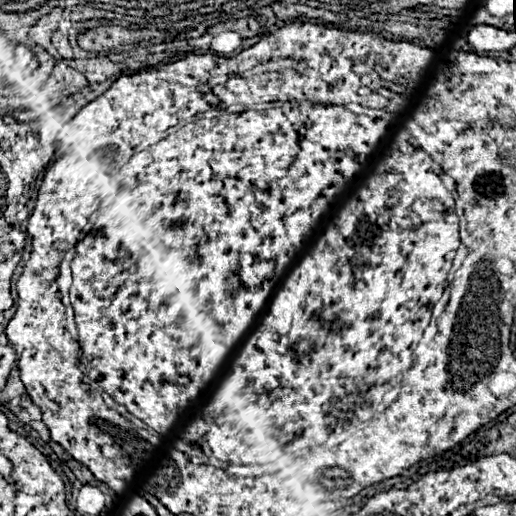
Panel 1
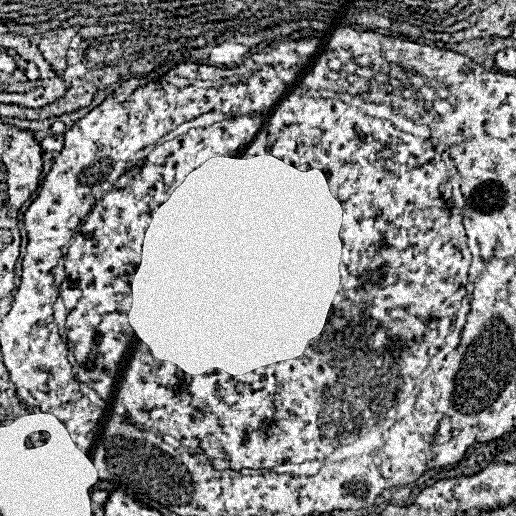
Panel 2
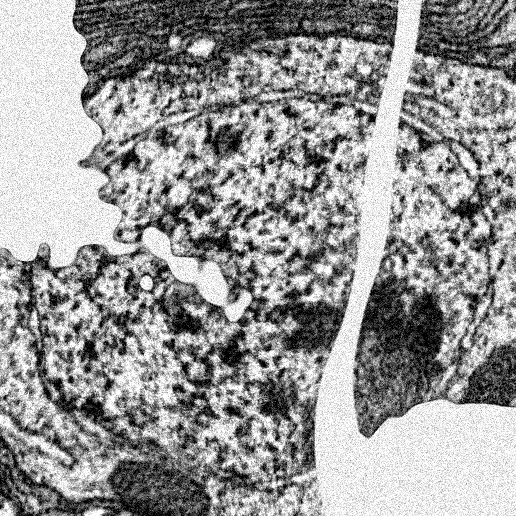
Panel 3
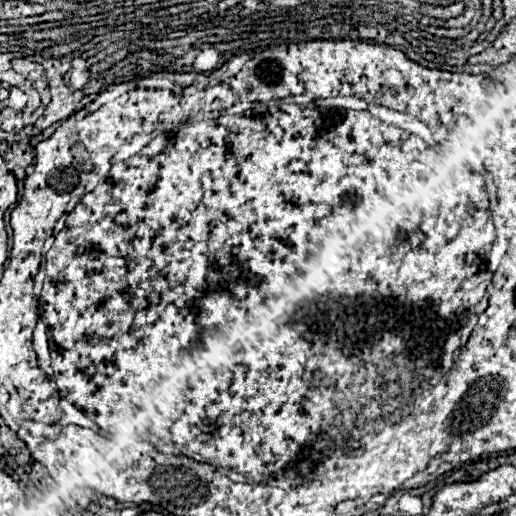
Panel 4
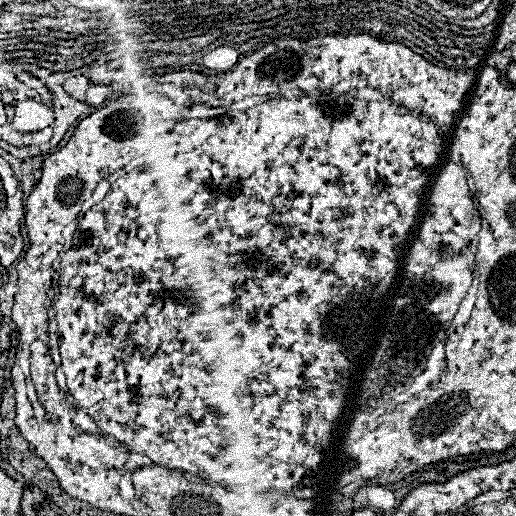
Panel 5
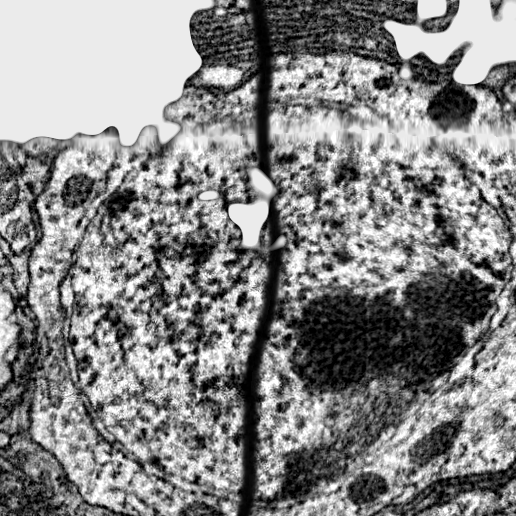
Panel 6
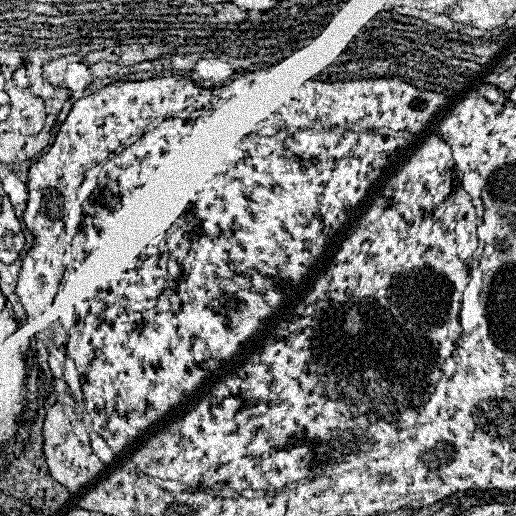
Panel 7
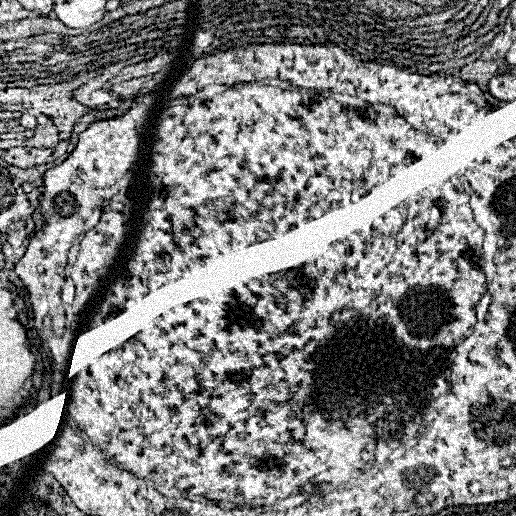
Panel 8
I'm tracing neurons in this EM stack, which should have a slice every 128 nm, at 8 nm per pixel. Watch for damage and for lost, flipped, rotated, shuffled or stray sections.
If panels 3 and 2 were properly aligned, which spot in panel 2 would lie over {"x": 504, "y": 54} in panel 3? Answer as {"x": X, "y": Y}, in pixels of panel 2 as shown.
{"x": 494, "y": 51}

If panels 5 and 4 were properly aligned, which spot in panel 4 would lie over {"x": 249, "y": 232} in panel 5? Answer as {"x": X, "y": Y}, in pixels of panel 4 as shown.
{"x": 234, "y": 239}

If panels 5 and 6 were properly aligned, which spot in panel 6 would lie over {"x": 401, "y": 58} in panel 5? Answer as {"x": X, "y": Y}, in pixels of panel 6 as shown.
{"x": 376, "y": 64}

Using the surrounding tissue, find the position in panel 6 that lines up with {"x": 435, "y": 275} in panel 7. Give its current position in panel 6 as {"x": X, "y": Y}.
{"x": 469, "y": 278}

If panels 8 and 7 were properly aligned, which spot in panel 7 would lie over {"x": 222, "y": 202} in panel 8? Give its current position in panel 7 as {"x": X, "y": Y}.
{"x": 286, "y": 247}

